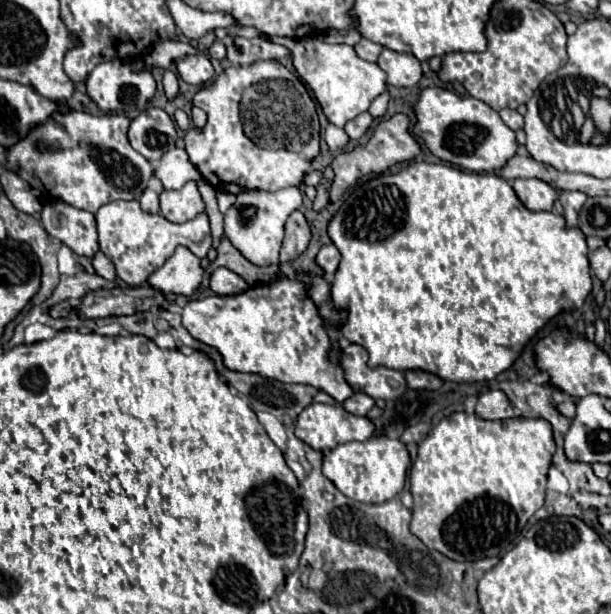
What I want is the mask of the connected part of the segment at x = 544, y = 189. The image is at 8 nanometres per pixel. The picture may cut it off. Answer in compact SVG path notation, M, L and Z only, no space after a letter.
M515 178L513 190L529 210L551 210L557 190L539 178Z

